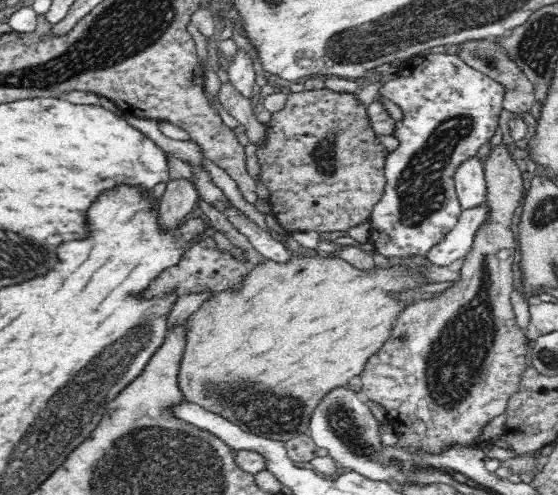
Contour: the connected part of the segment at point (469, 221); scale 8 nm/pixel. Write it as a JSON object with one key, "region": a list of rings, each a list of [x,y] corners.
{"region":[[[486,202],[462,209],[457,223],[448,234],[426,254],[427,259],[436,266],[448,266],[458,258],[466,257],[472,248],[474,238],[482,222],[490,212]]]}

